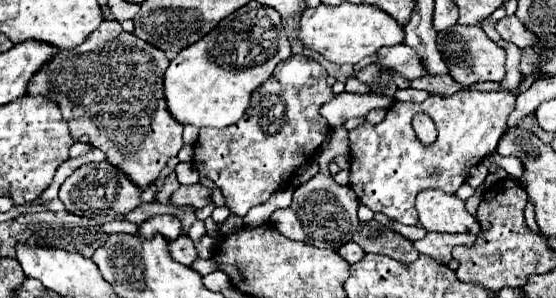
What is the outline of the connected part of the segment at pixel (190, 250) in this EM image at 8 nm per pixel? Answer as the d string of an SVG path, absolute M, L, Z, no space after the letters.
M180 236L178 240L168 244L168 252L172 256L172 260L190 266L196 260L196 248L194 242L190 240L190 236Z

